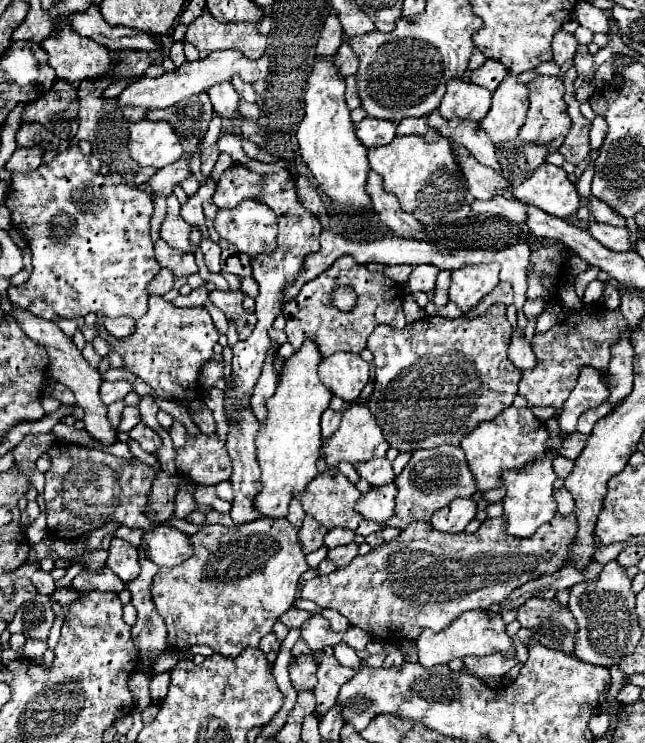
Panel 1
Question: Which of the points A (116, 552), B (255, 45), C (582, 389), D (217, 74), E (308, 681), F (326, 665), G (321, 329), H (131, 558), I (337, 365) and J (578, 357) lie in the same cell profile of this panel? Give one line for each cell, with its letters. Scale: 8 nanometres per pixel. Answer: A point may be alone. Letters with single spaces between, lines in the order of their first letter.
A H
B
C
D
E
F
G
I
J

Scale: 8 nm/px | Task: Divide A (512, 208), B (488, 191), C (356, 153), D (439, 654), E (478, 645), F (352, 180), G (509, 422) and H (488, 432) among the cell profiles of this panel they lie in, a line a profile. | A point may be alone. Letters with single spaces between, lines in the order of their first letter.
A
B
C F
D E
G H

